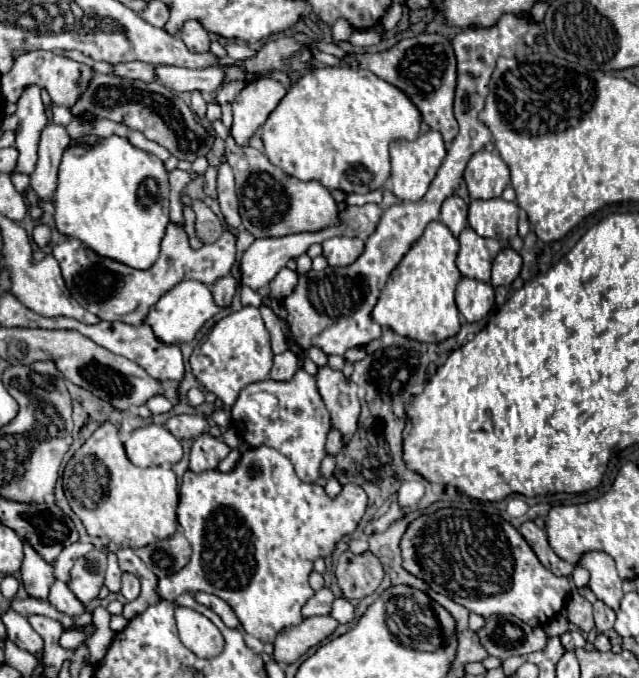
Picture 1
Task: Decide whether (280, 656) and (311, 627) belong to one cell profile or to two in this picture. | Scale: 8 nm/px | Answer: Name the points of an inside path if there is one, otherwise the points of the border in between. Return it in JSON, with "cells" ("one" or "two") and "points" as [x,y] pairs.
{"cells":"one","points":[[295,642]]}

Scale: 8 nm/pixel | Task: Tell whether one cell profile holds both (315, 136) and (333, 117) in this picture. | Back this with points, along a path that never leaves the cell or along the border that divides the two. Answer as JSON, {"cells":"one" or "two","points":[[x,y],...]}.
{"cells":"one","points":[[330,129]]}

